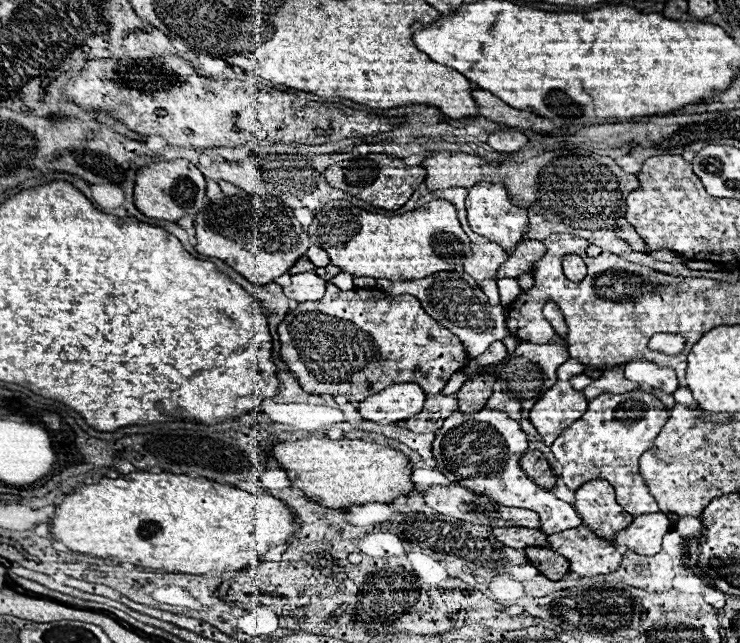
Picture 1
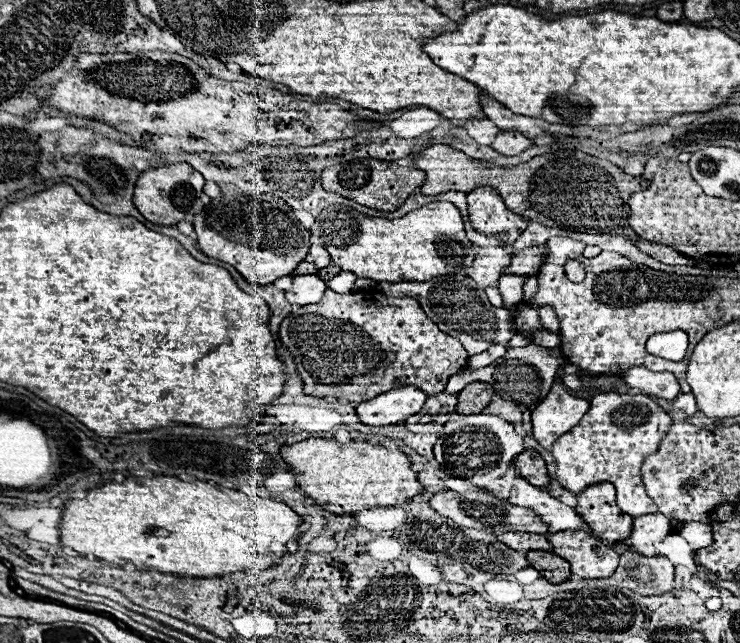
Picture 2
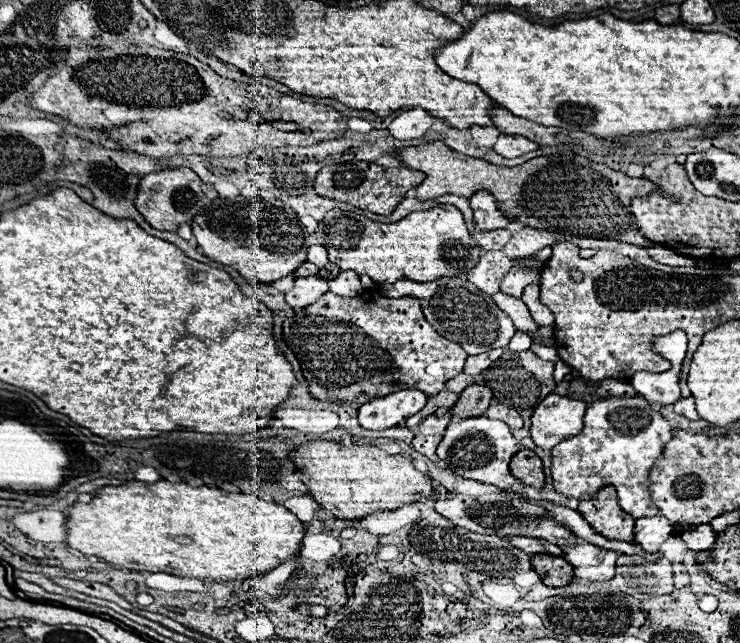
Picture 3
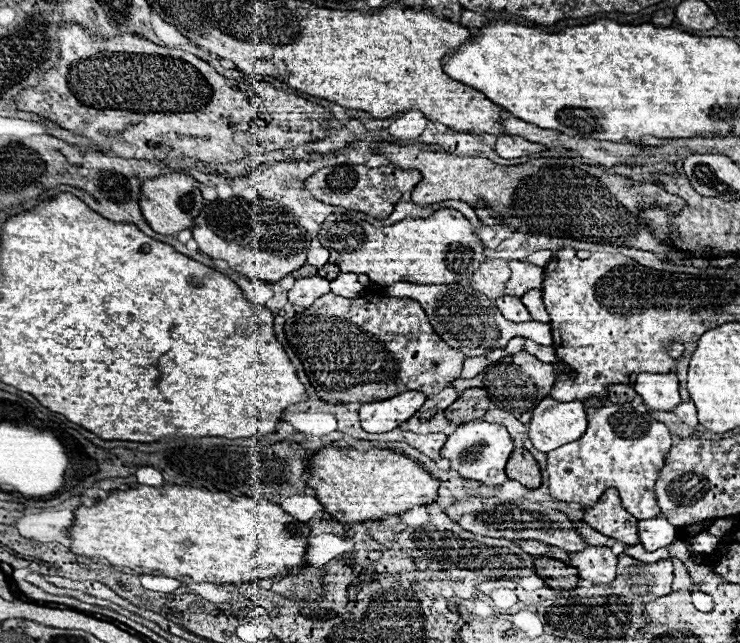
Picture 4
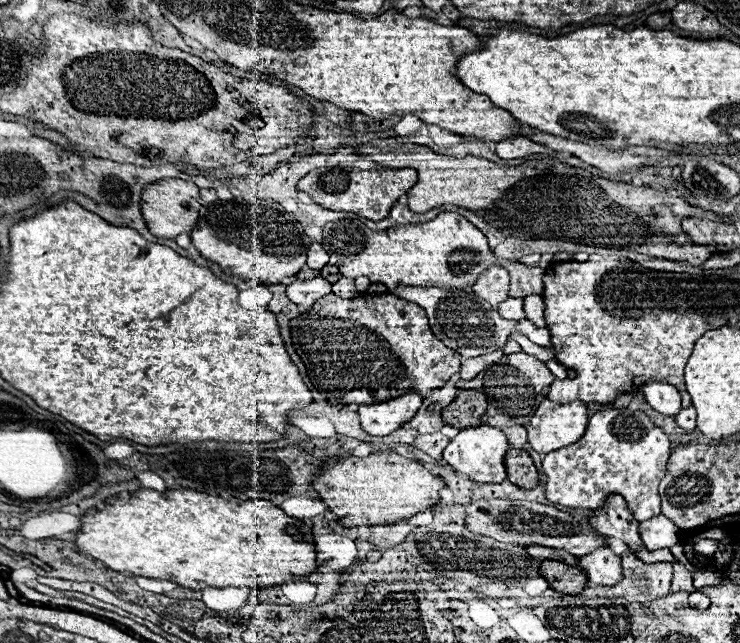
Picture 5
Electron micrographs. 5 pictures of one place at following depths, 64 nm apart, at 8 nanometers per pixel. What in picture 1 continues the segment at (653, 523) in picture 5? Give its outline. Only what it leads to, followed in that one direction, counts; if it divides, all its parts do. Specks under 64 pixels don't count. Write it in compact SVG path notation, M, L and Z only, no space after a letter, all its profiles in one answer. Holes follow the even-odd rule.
M658 512L652 516L636 516L626 532L618 532L614 542L628 546L632 552L642 556L654 556L660 552L660 544L666 532L670 532L670 520L666 514Z

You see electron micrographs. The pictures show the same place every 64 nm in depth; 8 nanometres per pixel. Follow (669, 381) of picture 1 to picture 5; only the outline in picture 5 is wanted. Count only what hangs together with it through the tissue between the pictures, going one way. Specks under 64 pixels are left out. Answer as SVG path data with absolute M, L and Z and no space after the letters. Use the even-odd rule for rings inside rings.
M648 382L640 386L646 402L664 416L676 416L680 412L680 394L674 386L662 382Z

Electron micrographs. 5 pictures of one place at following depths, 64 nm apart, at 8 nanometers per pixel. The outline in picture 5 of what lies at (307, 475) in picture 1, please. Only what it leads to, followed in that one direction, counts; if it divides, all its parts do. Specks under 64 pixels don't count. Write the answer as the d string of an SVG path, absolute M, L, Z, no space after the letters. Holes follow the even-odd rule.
M374 452L366 458L348 456L344 460L336 460L334 466L326 466L322 474L314 480L314 490L320 498L328 504L330 512L334 512L342 526L356 528L356 526L390 526L398 524L406 518L412 518L418 512L432 510L440 502L440 490L446 488L444 480L432 476L420 462L408 460L396 452Z

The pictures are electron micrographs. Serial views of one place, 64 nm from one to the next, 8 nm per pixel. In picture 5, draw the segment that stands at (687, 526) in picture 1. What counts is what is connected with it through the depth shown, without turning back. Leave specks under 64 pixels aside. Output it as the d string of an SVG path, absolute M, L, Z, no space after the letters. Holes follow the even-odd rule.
M710 538L698 540L698 542L694 544L694 552L700 554L700 556L714 556L716 550L718 550L718 542L716 542L716 540L710 540Z

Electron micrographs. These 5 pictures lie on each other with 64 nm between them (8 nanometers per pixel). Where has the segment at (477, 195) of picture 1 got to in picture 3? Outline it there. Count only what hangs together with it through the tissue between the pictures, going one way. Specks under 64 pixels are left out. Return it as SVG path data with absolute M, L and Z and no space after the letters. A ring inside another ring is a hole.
M484 190L470 198L470 208L474 210L474 224L478 230L496 230L510 224L510 218L506 218L502 210L496 208L496 200L490 198Z

